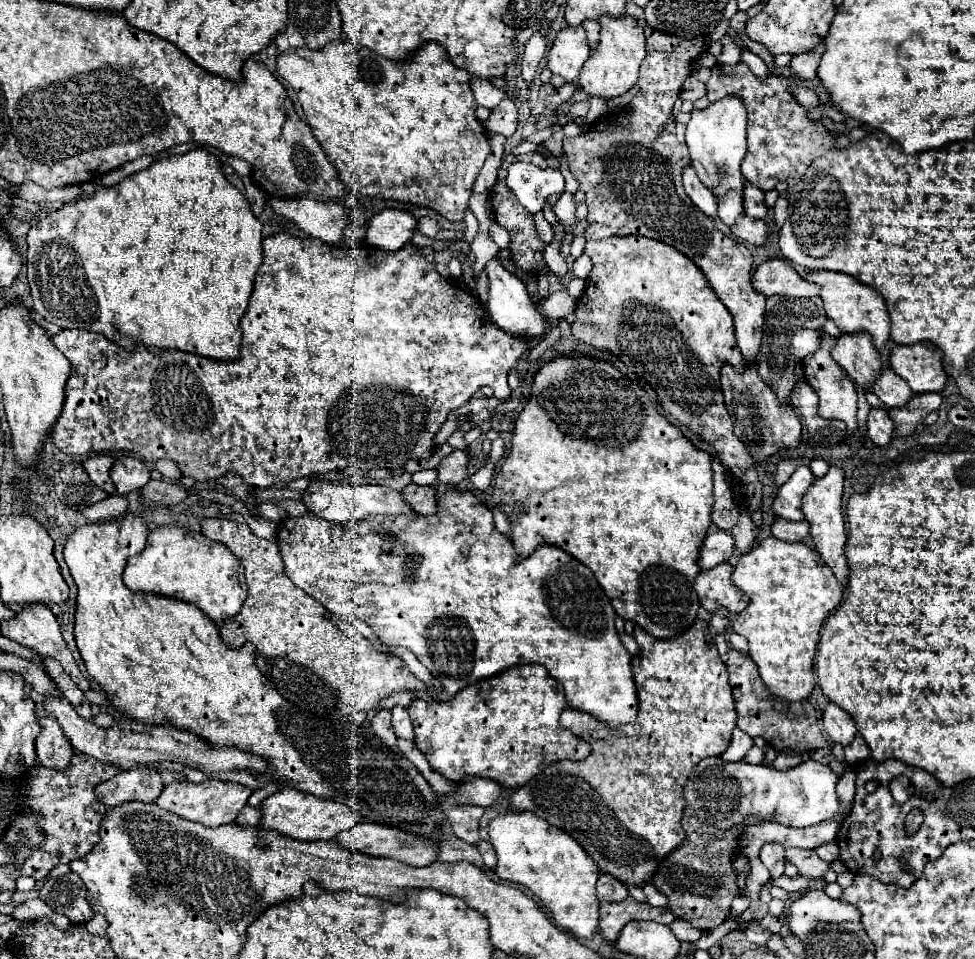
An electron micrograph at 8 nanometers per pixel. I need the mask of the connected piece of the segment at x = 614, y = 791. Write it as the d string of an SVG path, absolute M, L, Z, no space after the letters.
M697 619L685 633L663 641L635 625L633 637L639 643L639 653L633 657L631 665L639 699L637 719L611 729L597 717L567 707L561 713L561 725L577 737L589 741L589 757L583 761L549 763L509 801L515 811L533 811L551 825L567 831L583 845L583 849L587 849L603 873L611 873L627 885L649 883L649 873L657 869L657 861L669 853L669 849L681 845L685 837L681 829L685 809L681 801L681 785L685 785L685 777L689 777L689 767L691 763L697 765L707 755L721 755L729 745L729 737L735 727L737 713L733 707L729 673L725 663L719 659L715 643L705 641L705 633L707 623L701 619Z

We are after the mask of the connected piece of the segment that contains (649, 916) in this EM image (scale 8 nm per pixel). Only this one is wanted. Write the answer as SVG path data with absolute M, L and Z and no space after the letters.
M631 895L621 903L601 903L599 909L601 909L599 931L611 943L619 937L619 931L633 919L655 921L663 925L671 925L671 921L675 919L675 915L669 909L653 907L649 903L639 903Z

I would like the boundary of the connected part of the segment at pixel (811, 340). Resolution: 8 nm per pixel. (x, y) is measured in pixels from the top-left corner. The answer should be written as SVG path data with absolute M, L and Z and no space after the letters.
M801 329L793 335L793 347L795 347L797 359L803 359L805 355L813 353L813 349L817 349L817 345L819 345L819 331Z

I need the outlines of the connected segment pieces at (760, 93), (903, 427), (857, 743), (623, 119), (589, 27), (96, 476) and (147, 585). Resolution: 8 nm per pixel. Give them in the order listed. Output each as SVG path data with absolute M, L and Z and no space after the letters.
M739 61L737 65L717 63L711 69L711 77L705 87L709 101L719 101L723 95L737 95L747 105L749 149L743 159L741 173L761 191L773 189L779 181L787 181L787 185L793 187L805 175L805 169L811 165L813 159L817 159L821 153L827 153L829 147L849 145L847 139L835 137L825 127L819 127L817 123L807 119L807 109L797 103L785 77L769 75L769 79L763 83L751 73L749 65L743 61Z
M923 393L917 395L905 409L891 409L889 417L895 421L895 437L913 433L915 427L923 423L933 409L937 409L937 403L941 403L939 393Z
M861 733L855 735L855 739L845 747L845 759L849 763L857 763L857 761L863 761L869 757L869 745L865 743L865 739L861 737Z
M655 29L647 37L647 57L637 81L639 93L617 115L593 123L583 135L567 137L563 149L569 157L569 171L587 195L589 239L643 235L673 245L693 259L733 315L737 345L745 361L751 363L761 347L767 297L751 285L751 251L717 231L713 221L689 201L681 175L691 165L691 157L687 147L675 139L675 117L671 113L695 59L703 53L703 45L701 35L687 39Z
M583 21L583 27L589 35L589 43L591 43L591 49L597 47L597 41L599 41L599 23L597 21Z
M93 455L93 457L87 457L87 459L83 461L83 469L87 471L89 479L91 479L97 487L101 487L103 491L107 491L109 495L115 493L115 485L113 485L111 479L109 479L109 469L111 469L111 465L113 465L113 457L109 457L109 455Z
M157 527L149 533L145 549L129 557L123 581L133 591L151 591L193 603L211 621L219 623L237 615L247 597L247 587L241 583L241 569L241 561L223 543L181 527Z

